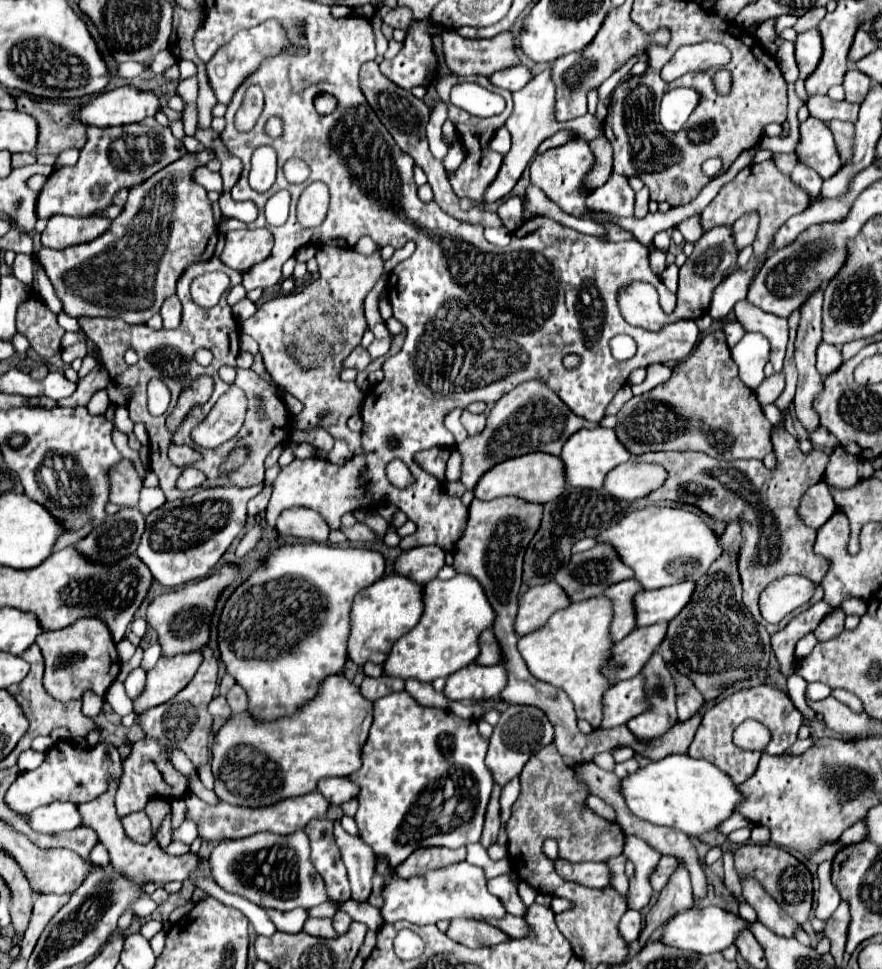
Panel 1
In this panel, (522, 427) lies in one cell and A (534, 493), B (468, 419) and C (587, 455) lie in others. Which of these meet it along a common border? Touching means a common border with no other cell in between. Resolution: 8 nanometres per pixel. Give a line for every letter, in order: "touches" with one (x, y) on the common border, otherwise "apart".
A: touches (514, 457)
B: touches (483, 428)
C: touches (574, 433)

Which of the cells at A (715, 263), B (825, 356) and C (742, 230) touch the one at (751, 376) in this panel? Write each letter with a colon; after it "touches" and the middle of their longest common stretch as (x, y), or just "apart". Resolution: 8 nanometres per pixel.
A: apart
B: apart
C: apart

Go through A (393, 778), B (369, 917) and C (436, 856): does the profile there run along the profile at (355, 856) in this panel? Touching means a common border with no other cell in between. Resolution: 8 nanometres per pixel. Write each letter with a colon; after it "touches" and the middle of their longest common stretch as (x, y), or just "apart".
A: touches (367, 845)
B: touches (357, 900)
C: apart

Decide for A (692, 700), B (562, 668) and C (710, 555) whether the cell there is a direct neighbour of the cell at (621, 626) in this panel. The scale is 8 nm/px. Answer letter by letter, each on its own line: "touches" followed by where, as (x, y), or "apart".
A: apart
B: touches (612, 617)
C: touches (638, 583)

